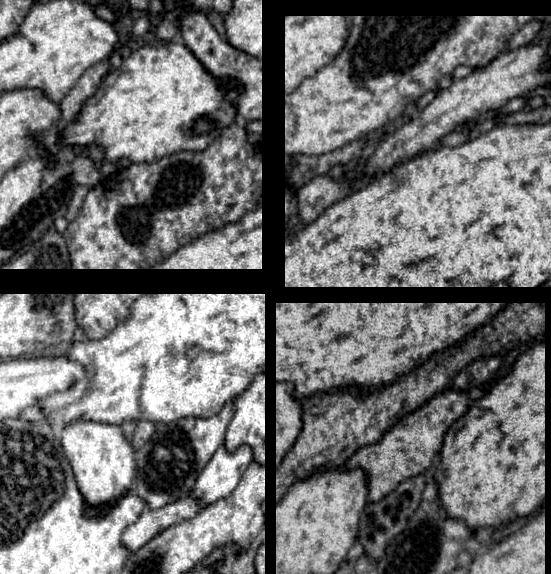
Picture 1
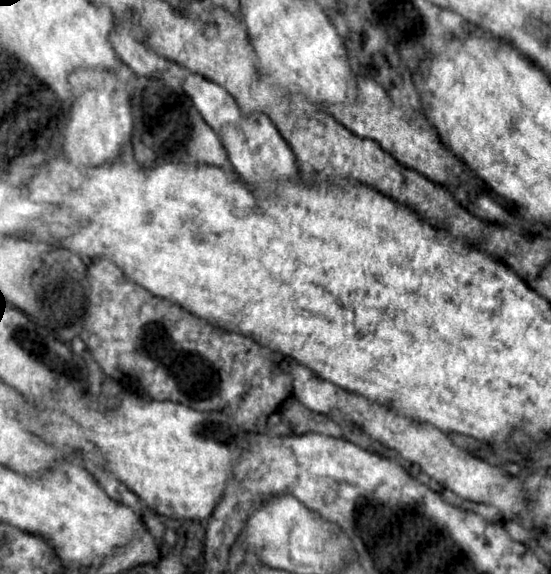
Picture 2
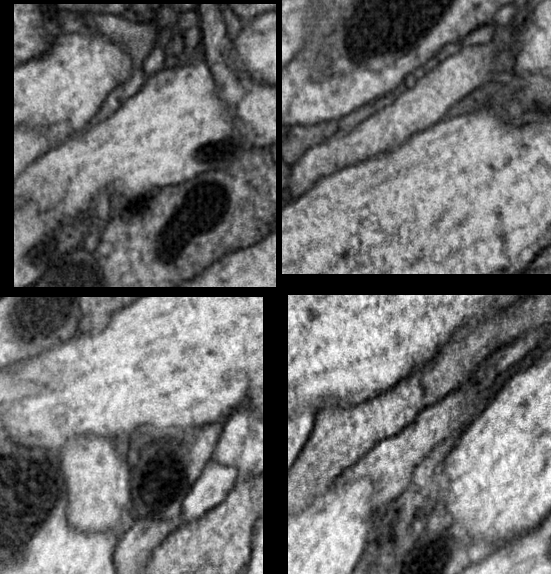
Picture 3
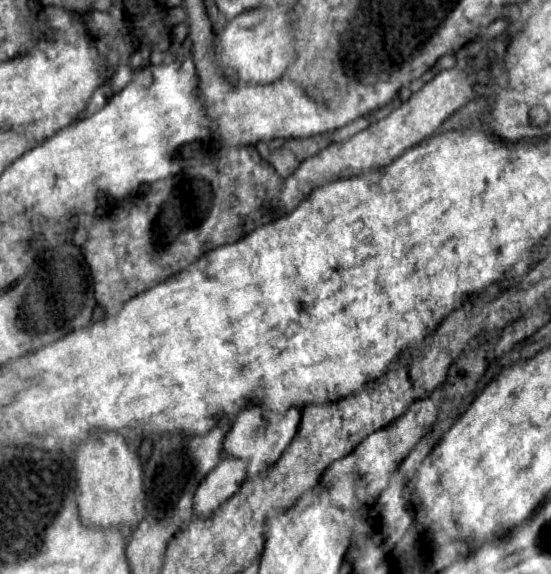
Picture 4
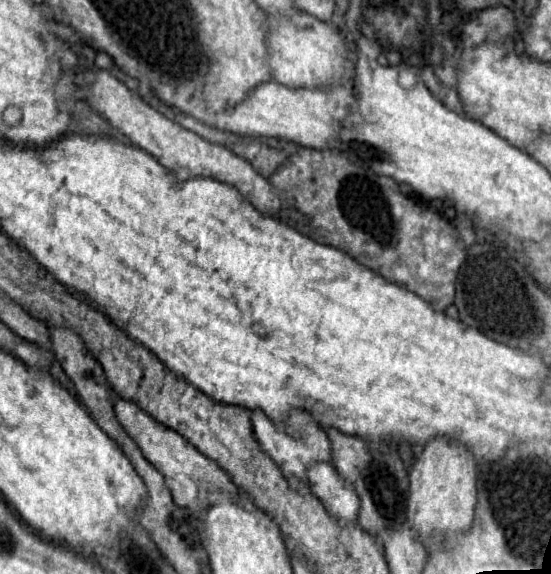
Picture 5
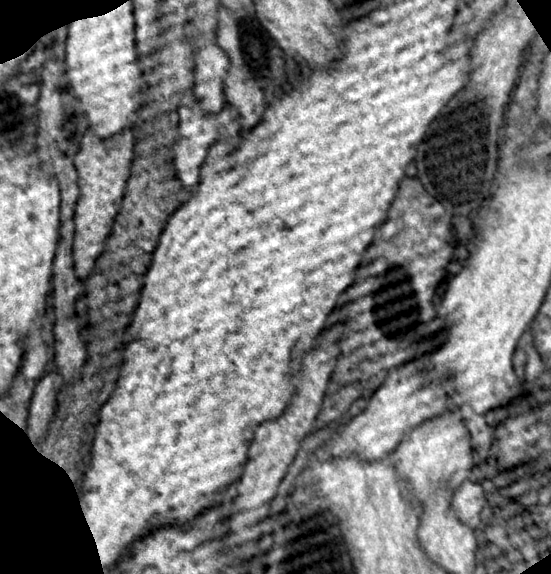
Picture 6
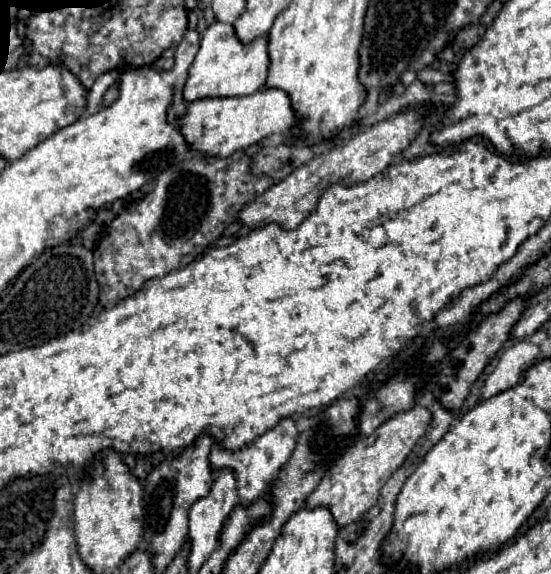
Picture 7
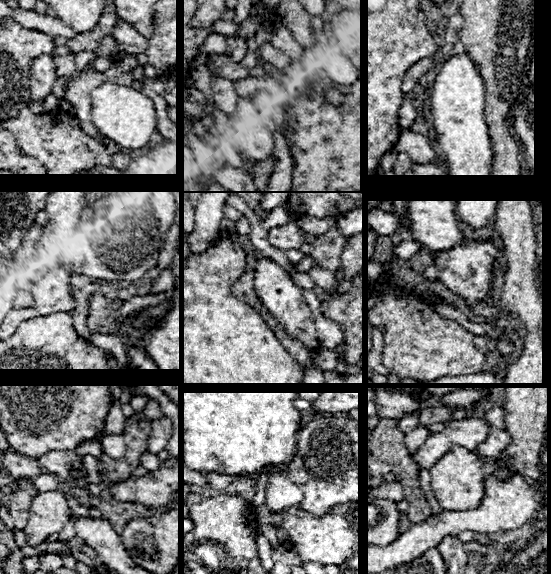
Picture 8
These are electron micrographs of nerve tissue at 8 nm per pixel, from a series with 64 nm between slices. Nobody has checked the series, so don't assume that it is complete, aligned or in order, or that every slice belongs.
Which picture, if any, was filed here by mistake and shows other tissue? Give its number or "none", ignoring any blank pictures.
8

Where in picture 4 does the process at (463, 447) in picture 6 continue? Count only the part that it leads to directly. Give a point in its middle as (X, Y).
(257, 48)

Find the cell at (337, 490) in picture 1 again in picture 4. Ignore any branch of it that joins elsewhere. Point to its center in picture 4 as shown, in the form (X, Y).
(305, 548)

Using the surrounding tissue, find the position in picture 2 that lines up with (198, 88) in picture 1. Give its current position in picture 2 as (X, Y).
(223, 472)

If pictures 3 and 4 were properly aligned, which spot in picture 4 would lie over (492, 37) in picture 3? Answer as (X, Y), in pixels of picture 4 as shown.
(486, 50)

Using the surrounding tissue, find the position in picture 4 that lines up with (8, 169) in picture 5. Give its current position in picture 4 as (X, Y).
(542, 169)

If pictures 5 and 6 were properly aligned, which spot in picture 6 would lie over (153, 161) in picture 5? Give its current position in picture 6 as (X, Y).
(243, 459)

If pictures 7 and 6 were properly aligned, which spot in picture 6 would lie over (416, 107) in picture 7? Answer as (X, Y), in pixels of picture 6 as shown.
(256, 515)

